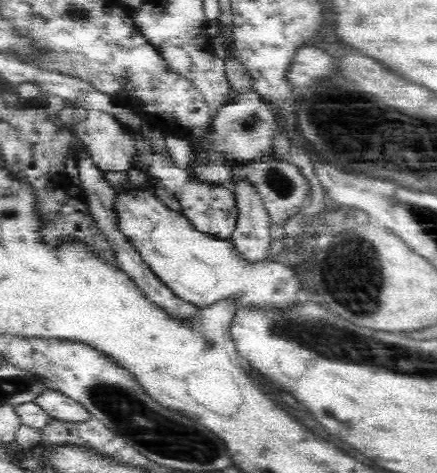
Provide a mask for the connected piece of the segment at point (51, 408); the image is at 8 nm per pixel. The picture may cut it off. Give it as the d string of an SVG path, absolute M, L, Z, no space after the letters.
M44 390L32 402L51 420L81 421L91 418L77 402L73 402L55 391Z

